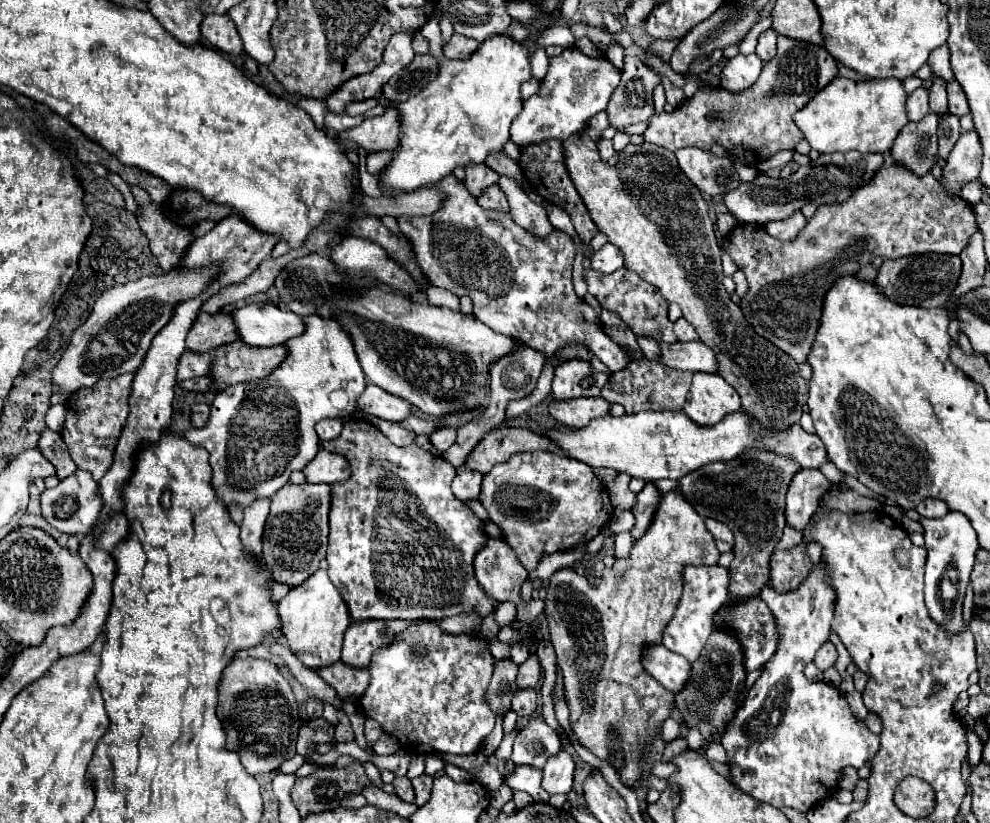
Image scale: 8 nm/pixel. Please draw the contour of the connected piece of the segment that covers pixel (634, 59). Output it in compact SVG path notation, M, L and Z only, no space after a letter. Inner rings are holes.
M626 56L620 84L606 108L610 126L614 130L622 130L626 126L646 122L654 114L652 90L658 84L662 84L662 78L648 70L638 56Z

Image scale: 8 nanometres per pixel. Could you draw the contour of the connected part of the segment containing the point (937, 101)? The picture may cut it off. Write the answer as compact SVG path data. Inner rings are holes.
M936 78L934 84L930 86L930 108L940 112L944 116L948 112L948 102L946 102L946 82Z

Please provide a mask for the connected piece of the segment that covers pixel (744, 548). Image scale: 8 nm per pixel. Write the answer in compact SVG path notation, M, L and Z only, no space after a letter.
M744 452L730 462L704 466L702 470L694 470L680 480L682 496L696 508L700 516L708 514L710 518L716 518L734 532L736 556L728 568L730 598L754 596L762 586L768 584L768 562L786 526L784 496L788 492L792 476L798 470L800 466L794 460L764 452Z

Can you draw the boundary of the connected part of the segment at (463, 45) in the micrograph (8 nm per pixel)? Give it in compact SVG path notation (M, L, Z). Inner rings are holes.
M452 34L450 42L444 46L444 56L446 58L468 58L476 48L478 48L476 40Z

